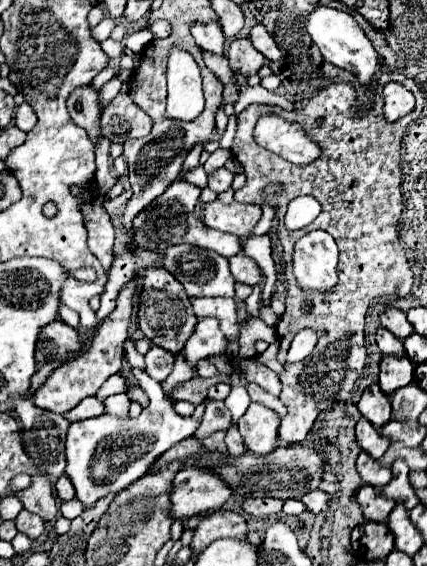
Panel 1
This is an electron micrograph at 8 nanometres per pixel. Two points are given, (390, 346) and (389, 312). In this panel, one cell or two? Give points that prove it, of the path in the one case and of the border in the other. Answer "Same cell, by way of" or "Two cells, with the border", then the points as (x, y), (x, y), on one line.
Two cells, with the border (380, 325), (385, 326), (385, 328), (387, 328), (387, 330), (390, 330), (395, 336), (397, 336), (397, 338), (401, 338), (401, 340), (404, 340)

